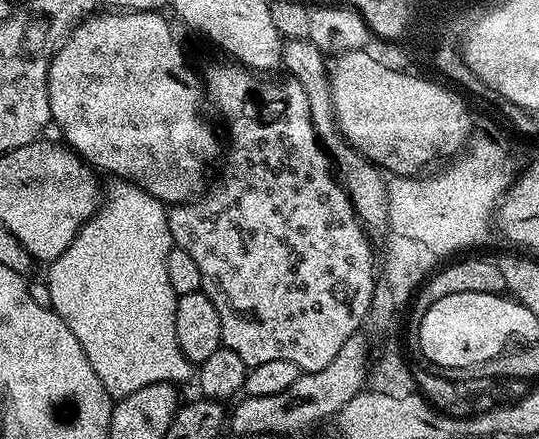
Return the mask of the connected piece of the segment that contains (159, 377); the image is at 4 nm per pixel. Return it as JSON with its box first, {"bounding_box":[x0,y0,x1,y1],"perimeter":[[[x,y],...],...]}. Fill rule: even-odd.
{"bounding_box":[47,181,195,400],"perimeter":[[[113,181],[92,217],[81,226],[75,241],[59,258],[48,264],[47,282],[51,289],[52,308],[57,316],[75,333],[91,369],[103,381],[107,393],[114,400],[143,389],[152,383],[182,385],[194,378],[195,367],[179,349],[175,337],[175,309],[177,294],[168,280],[168,255],[175,244],[169,228],[169,212],[160,203],[134,183]]]}

